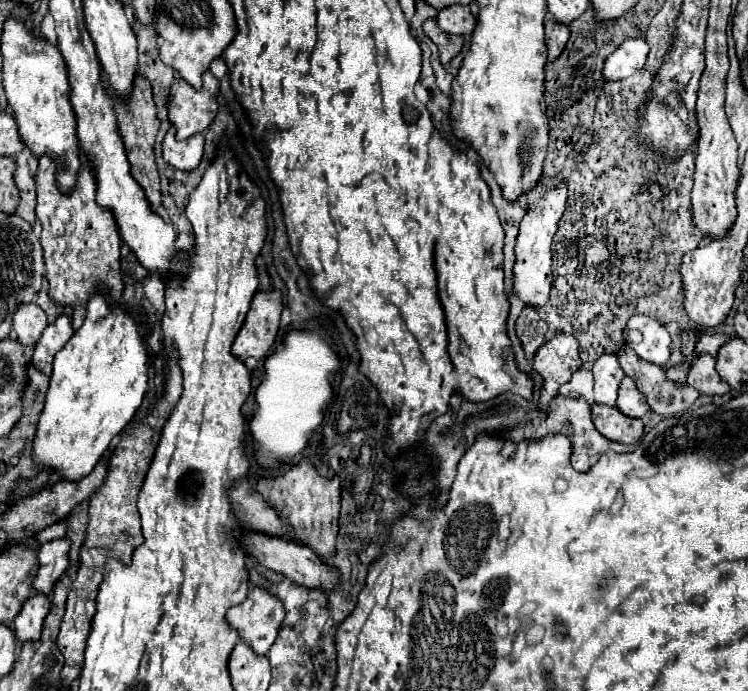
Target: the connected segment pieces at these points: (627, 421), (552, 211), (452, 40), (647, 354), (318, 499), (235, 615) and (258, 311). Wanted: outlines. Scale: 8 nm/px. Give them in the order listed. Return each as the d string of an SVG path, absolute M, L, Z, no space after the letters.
M592 404L592 420L602 436L620 444L636 444L644 434L642 420L624 416L616 406Z
M560 184L556 188L550 188L544 192L544 196L532 204L524 216L524 220L520 222L520 234L516 240L516 264L514 264L514 294L518 296L518 300L522 300L526 306L532 308L542 308L548 302L548 256L552 256L550 252L550 244L552 244L552 236L556 232L556 224L564 214L564 206L566 206L566 186Z
M426 20L424 26L422 26L422 30L438 46L438 50L440 50L440 62L442 64L448 64L454 56L460 54L462 46L464 46L464 38L462 36L446 34L444 30L440 30L440 26L436 24L436 20Z
M636 314L624 328L626 344L646 362L664 366L670 360L672 338L662 322L652 316Z
M302 458L288 472L280 476L260 476L256 490L278 510L282 518L294 526L294 536L312 548L322 560L330 560L334 556L334 544L338 536L338 514L340 514L340 478L322 476L312 462Z
M250 586L246 600L232 606L226 620L236 626L240 638L244 638L256 654L266 654L278 636L284 616L284 604L272 596L268 588Z
M280 290L256 292L246 314L246 322L234 340L234 356L240 356L240 360L246 360L250 356L256 360L264 358L280 330L282 308L284 304Z

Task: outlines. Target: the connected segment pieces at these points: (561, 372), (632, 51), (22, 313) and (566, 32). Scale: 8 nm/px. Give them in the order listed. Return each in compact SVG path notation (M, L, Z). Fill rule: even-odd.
M556 334L536 352L534 370L544 380L538 408L548 406L548 402L558 396L560 386L570 382L572 374L580 368L580 364L582 362L578 356L578 342L568 334Z
M642 38L624 40L604 62L602 78L606 82L616 82L632 76L634 72L642 70L648 56L648 44Z
M34 302L22 304L14 314L14 330L18 334L20 344L24 346L34 346L40 340L46 326L48 320L44 310Z
M546 20L546 46L548 46L548 60L556 60L570 36L570 28L564 24L558 24L554 20Z

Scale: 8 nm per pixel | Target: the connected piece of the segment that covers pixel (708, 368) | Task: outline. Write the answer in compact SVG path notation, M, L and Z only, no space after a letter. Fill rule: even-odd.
M700 356L700 360L696 360L696 364L690 366L688 384L696 388L702 396L722 396L730 392L728 384L720 380L714 366L716 366L716 360L712 356Z

